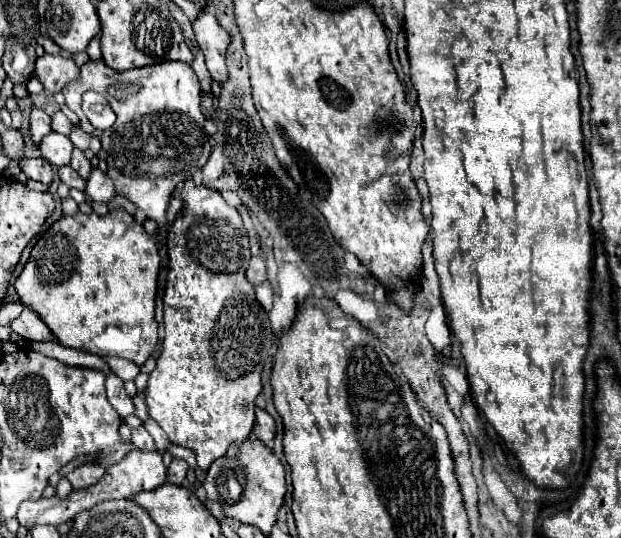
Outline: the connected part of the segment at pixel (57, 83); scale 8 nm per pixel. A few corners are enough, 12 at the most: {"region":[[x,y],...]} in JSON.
{"region":[[66,53],[36,59],[44,89],[60,93],[78,79],[78,67]]}

